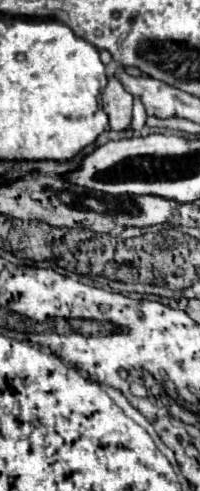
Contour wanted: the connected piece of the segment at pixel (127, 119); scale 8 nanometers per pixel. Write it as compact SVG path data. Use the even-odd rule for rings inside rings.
M110 78L102 94L104 112L110 118L112 130L126 130L132 122L132 94L124 88L118 78Z

